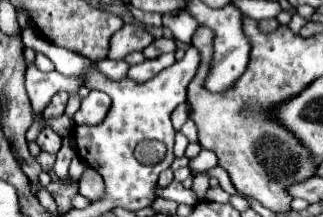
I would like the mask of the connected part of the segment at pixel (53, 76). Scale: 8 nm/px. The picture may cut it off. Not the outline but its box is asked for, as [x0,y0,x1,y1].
[26,66,80,114]

